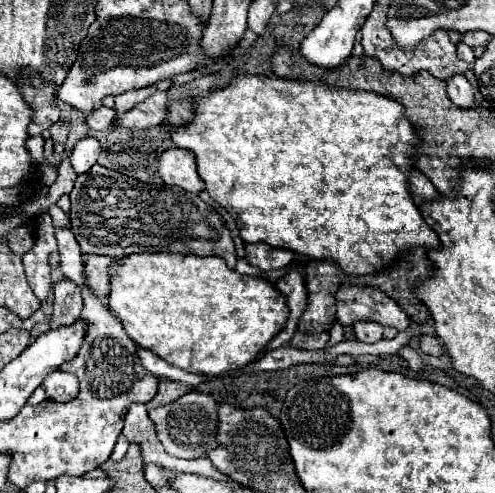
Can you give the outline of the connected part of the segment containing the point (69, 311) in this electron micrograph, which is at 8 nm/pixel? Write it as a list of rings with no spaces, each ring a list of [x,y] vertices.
[[[68,278],[54,284],[54,314],[50,320],[50,328],[70,326],[80,318],[82,312],[82,292]]]

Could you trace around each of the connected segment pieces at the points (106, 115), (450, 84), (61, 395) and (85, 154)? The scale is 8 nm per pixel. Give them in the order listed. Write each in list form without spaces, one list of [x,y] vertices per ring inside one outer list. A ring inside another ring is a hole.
[[[100,106],[98,110],[90,112],[86,116],[86,124],[92,128],[92,130],[106,130],[108,126],[112,126],[112,120],[114,120],[116,112],[112,108],[106,108],[106,106]]]
[[[452,74],[446,80],[446,94],[448,98],[460,106],[460,108],[470,108],[474,104],[474,94],[472,94],[472,86],[466,80],[464,74]]]
[[[54,370],[50,376],[46,376],[42,386],[46,396],[54,402],[70,402],[78,396],[78,378],[62,370]]]
[[[82,138],[72,154],[70,154],[70,164],[74,168],[74,172],[80,176],[80,174],[86,174],[90,172],[90,168],[96,164],[98,160],[98,154],[100,154],[100,144],[96,138]]]

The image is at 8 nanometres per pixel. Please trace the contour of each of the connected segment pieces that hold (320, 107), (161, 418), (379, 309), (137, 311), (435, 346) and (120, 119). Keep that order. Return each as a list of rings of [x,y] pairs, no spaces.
[[[236,76],[226,88],[214,90],[208,96],[202,96],[198,104],[194,104],[194,116],[188,124],[174,126],[170,130],[170,142],[178,148],[190,150],[196,158],[198,176],[206,182],[206,192],[226,208],[238,224],[240,238],[246,244],[266,242],[274,248],[286,248],[314,260],[334,260],[340,268],[348,274],[374,274],[388,266],[400,250],[410,246],[424,246],[424,248],[438,248],[436,232],[424,222],[420,210],[414,206],[410,192],[406,188],[406,172],[414,168],[410,160],[406,160],[406,148],[414,144],[414,128],[406,124],[406,116],[402,116],[402,106],[396,100],[380,96],[376,92],[362,92],[350,88],[328,86],[320,82],[308,80],[288,80],[288,78],[270,78],[270,76]]]
[[[190,390],[186,396],[154,408],[148,412],[150,420],[156,426],[158,440],[166,448],[170,456],[176,458],[186,458],[186,460],[196,460],[196,458],[206,458],[210,450],[218,446],[216,442],[216,432],[218,432],[218,402],[212,394],[200,392],[200,390]]]
[[[342,286],[336,290],[336,318],[340,324],[352,326],[358,320],[374,320],[382,326],[406,330],[410,320],[404,310],[378,288]]]
[[[140,252],[140,254],[130,254],[126,258],[118,258],[112,262],[110,266],[110,294],[108,294],[108,310],[122,322],[124,330],[128,332],[128,336],[140,346],[146,348],[150,352],[154,352],[156,356],[160,356],[162,360],[166,360],[172,366],[178,366],[186,372],[202,372],[202,374],[224,374],[224,372],[234,372],[240,370],[242,366],[254,362],[262,348],[282,330],[282,324],[286,324],[286,304],[282,304],[282,294],[266,280],[262,278],[252,278],[252,276],[244,276],[236,270],[230,270],[226,266],[226,262],[218,256],[192,256],[192,254],[180,254],[180,252]]]
[[[420,336],[420,350],[424,354],[432,354],[432,356],[442,356],[444,354],[438,338],[434,338],[434,336]]]
[[[156,92],[144,102],[136,104],[132,110],[116,116],[116,126],[124,128],[152,128],[162,126],[166,122],[166,92]]]

